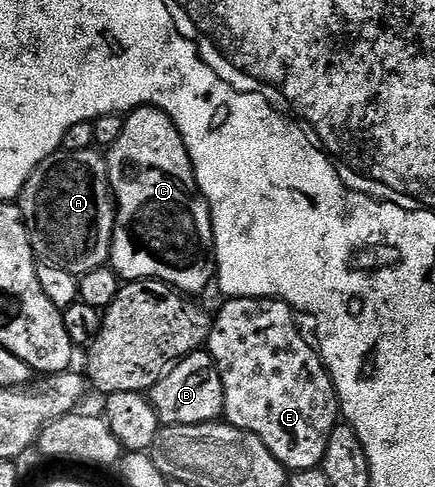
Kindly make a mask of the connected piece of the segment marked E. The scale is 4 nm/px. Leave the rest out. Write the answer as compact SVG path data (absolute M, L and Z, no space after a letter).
M231 297L224 302L222 307L213 317L213 326L209 332L207 351L213 356L213 361L217 364L217 370L221 373L223 387L225 388L225 412L224 420L230 425L245 429L249 433L254 433L264 445L269 447L271 455L279 459L279 463L289 471L300 471L303 469L316 469L325 460L327 443L331 439L334 427L339 424L339 402L337 400L337 388L333 385L333 380L325 367L321 354L315 348L314 342L309 341L301 334L301 329L297 326L298 314L293 306L285 301L270 299L267 297Z

